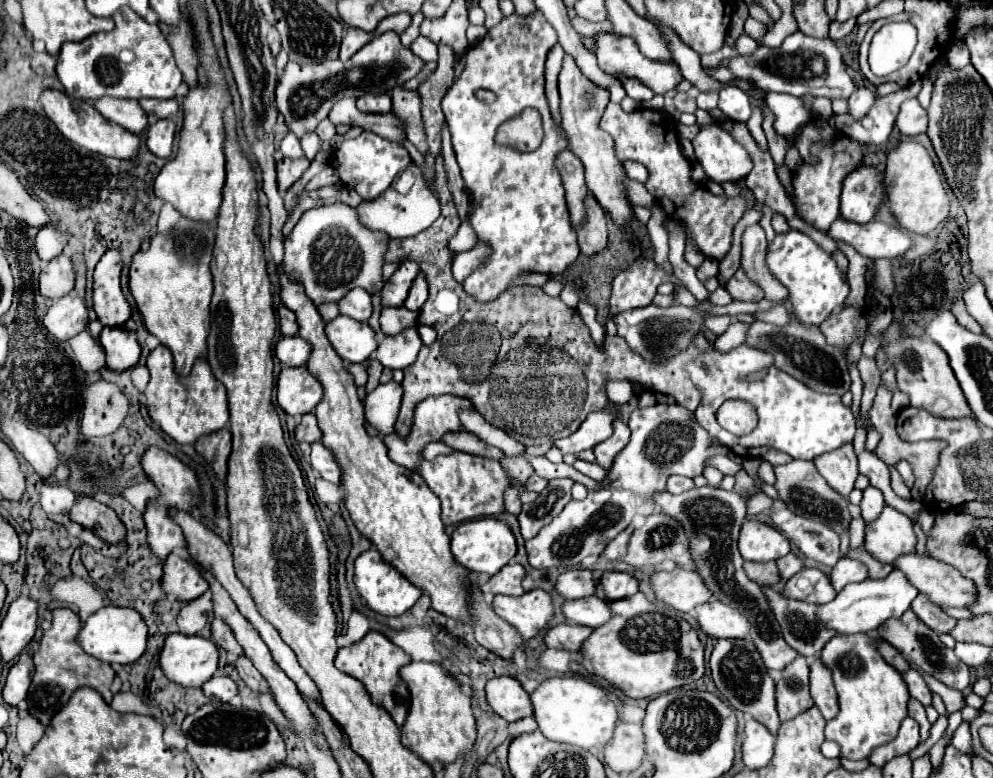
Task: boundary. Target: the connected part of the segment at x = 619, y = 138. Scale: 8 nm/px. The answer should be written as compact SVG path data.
M610 102L600 126L614 138L616 156L622 162L636 160L648 168L648 180L644 182L646 190L654 194L654 198L660 202L662 210L670 218L680 220L684 226L692 230L700 252L708 258L722 260L730 250L732 230L746 210L746 200L742 196L714 196L704 186L692 180L690 162L680 150L676 124L672 124L670 116L656 110L634 110L628 114L620 108L620 104Z

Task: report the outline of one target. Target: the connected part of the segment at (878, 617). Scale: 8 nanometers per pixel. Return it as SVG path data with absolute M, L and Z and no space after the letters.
M892 570L882 580L866 578L858 584L848 584L844 590L836 594L836 598L824 606L818 606L818 618L836 630L838 634L858 634L858 632L872 632L882 626L888 618L900 618L918 596L918 590L900 574L900 570Z

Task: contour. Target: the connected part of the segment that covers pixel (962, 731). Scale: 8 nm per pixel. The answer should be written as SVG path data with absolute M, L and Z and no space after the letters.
M962 722L960 728L954 732L952 746L956 746L958 750L962 750L966 754L972 754L972 740L970 740L970 734L966 730L970 730L970 724L968 722Z

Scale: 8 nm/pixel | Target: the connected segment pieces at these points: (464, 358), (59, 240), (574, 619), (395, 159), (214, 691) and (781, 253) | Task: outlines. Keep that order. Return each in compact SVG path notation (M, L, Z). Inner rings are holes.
M442 156L436 158L434 168L436 196L442 206L440 218L418 236L392 240L384 255L385 262L416 260L420 264L420 270L428 278L430 296L420 308L418 324L432 326L438 332L436 342L422 346L416 362L404 368L404 398L396 422L400 436L410 432L408 422L418 402L428 396L454 394L470 400L490 424L504 430L522 446L556 442L574 434L590 412L608 406L606 380L610 378L634 380L646 390L672 394L680 406L694 412L700 404L700 390L692 386L684 366L692 362L700 350L712 346L702 334L694 338L688 350L672 358L672 362L650 364L618 336L606 336L604 350L598 350L578 312L568 308L560 298L544 294L542 288L526 284L514 286L490 304L480 304L468 296L452 278L454 254L448 250L448 240L454 238L460 218L452 194L448 192ZM438 292L444 292L444 296L440 298ZM500 310L504 310L504 314L500 314Z
M42 228L36 234L34 248L36 248L36 254L42 262L50 262L52 258L60 256L64 246L66 246L66 238L60 228Z
M598 596L566 600L562 604L562 614L568 624L580 624L580 626L590 626L590 628L598 628L606 624L612 616L608 602Z
M362 132L358 138L344 140L342 146L334 152L334 168L340 176L340 182L350 190L358 192L364 200L378 198L392 184L392 180L402 170L406 170L408 164L410 164L410 154L406 148L386 138L380 138L374 132Z
M214 676L208 682L204 682L202 692L208 700L216 702L230 702L238 694L238 686L232 678L228 676Z
M796 230L774 236L774 240L768 244L766 266L772 276L788 288L794 314L804 324L822 324L830 316L830 312L844 306L844 300L850 292L848 278L838 270L834 258L820 250L820 246L806 234Z

